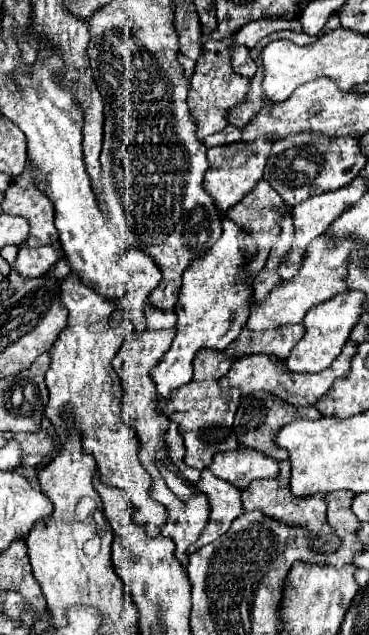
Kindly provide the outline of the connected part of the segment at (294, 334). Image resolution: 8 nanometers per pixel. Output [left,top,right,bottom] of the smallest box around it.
[225,326,305,358]

